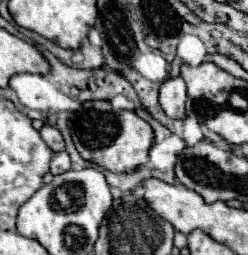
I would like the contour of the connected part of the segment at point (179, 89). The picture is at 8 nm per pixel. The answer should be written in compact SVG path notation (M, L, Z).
M168 77L160 87L160 105L168 117L184 117L186 85L182 77Z

